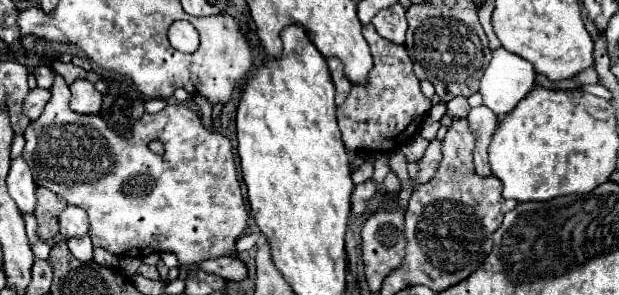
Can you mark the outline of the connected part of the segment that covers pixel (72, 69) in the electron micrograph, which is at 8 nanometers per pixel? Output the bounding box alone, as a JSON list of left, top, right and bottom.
[52,60,86,84]

